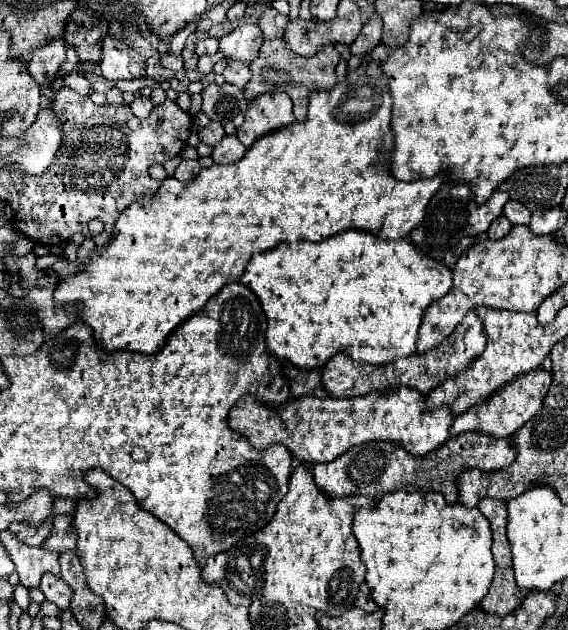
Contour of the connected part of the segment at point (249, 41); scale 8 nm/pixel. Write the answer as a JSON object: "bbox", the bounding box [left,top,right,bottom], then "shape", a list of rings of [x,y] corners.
{"bbox":[220,23,264,63],"shape":[[[240,23],[234,31],[220,39],[220,51],[228,59],[240,59],[244,63],[250,63],[262,45],[262,37],[264,35],[258,25]]]}

